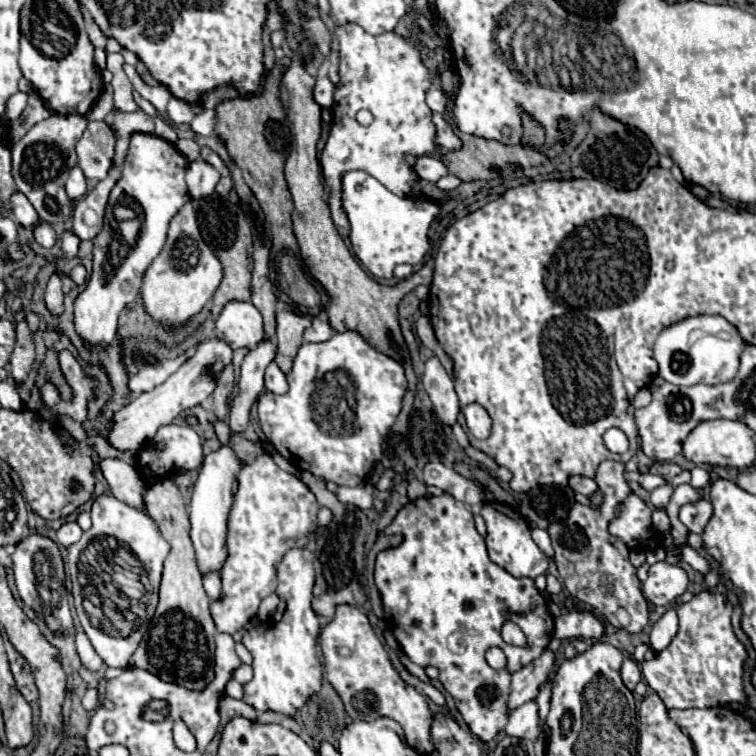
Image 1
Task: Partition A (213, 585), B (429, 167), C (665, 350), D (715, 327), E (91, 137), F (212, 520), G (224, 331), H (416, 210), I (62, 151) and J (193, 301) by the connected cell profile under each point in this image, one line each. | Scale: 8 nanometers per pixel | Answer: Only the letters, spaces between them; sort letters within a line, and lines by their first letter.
A
B
C D
E
F
G
H
I
J

